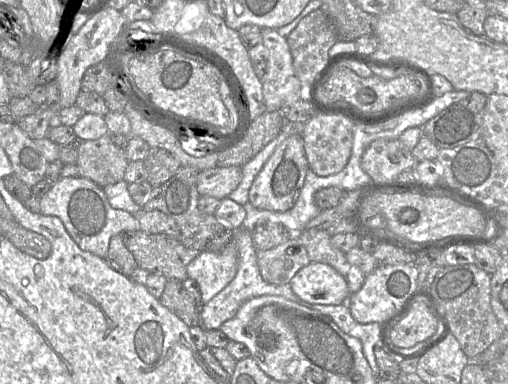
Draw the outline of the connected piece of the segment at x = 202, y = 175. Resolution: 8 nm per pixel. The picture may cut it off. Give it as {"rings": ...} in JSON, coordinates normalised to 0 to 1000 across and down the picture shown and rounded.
{"rings":[[[421,435],[400,443],[388,458],[394,510],[415,510],[433,521],[451,510],[476,469],[476,435]]]}

